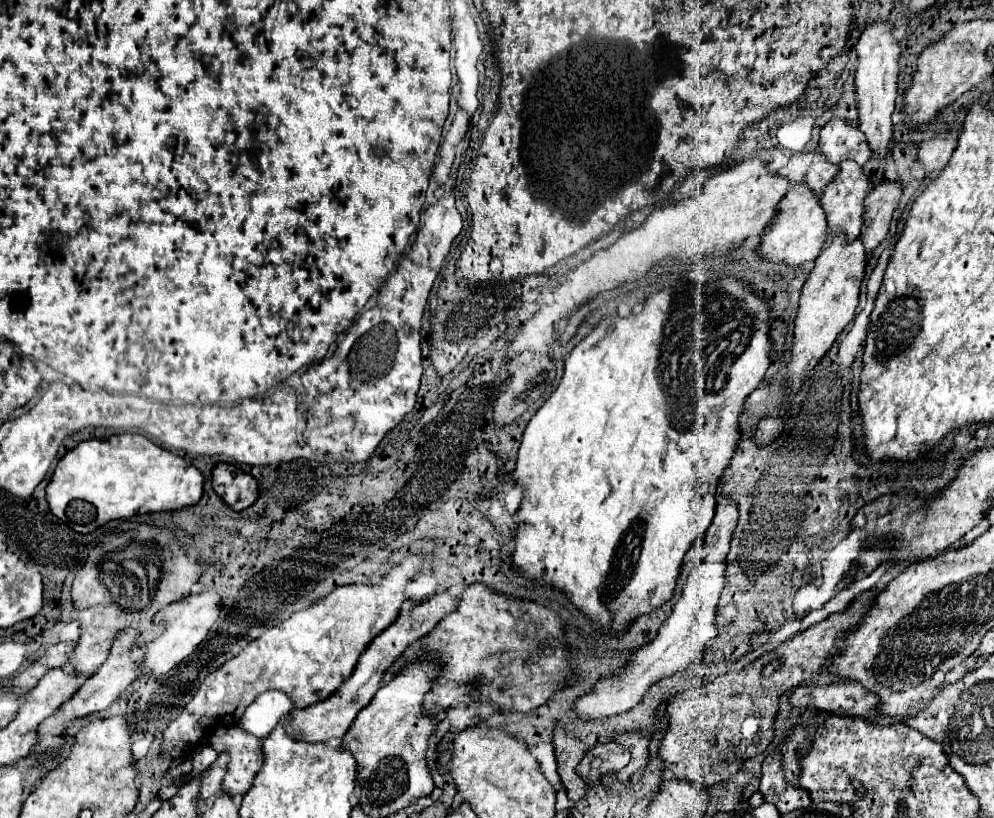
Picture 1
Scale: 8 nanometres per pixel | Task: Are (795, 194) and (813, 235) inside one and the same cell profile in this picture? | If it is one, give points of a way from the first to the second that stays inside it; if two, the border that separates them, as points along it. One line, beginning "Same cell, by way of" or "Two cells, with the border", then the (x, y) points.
Same cell, by way of (802, 215)

